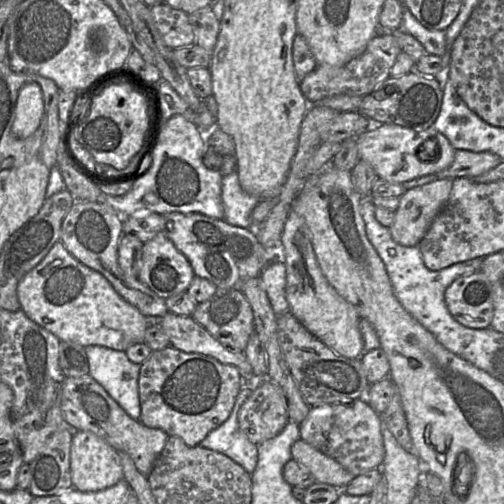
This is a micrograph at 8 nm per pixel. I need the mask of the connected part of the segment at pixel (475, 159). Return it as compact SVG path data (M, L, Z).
M456 150L452 164L435 174L439 179L474 178L499 165L503 160L492 152Z

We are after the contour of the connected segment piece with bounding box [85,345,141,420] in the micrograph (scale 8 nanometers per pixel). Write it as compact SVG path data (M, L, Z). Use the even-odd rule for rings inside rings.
M103 346L85 347L89 375L134 420L140 420L141 406L138 391L140 365L129 360L124 351Z

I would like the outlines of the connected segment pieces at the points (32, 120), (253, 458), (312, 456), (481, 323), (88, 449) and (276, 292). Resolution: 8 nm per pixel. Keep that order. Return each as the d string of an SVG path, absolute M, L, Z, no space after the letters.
M26 83L19 91L15 105L12 133L18 138L27 138L39 126L44 116L44 100L40 85Z
M242 387L236 398L229 418L212 430L198 445L226 455L250 475L255 471L258 461L258 445L252 443L241 431L238 412L252 394L248 387Z
M302 439L291 447L292 460L306 467L318 483L345 488L355 477L333 458L325 455Z
M479 272L457 278L445 290L445 304L461 325L489 328L494 314L495 295L487 277Z
M80 430L73 436L70 451L70 471L72 486L81 492L101 491L124 479L118 451L90 431Z
M270 262L260 276L275 315L278 317L289 312L286 299L286 265L284 262Z

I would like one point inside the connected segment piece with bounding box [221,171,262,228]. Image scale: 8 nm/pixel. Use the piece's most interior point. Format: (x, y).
(238, 205)

